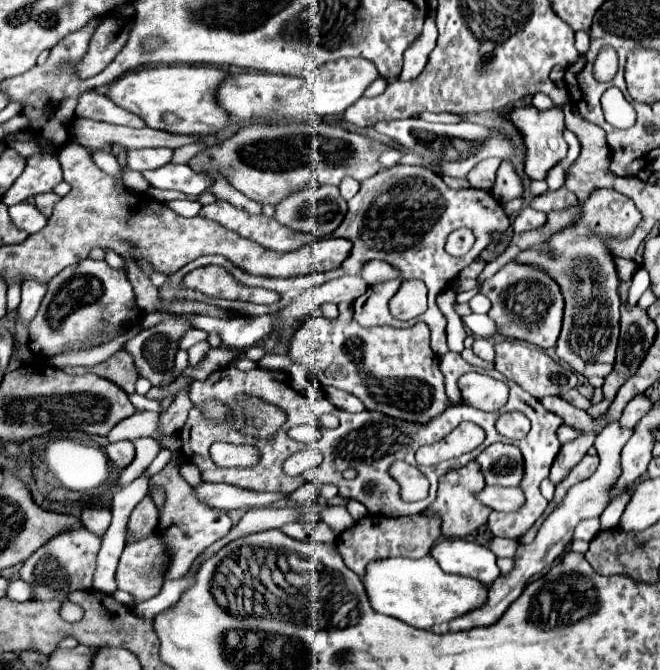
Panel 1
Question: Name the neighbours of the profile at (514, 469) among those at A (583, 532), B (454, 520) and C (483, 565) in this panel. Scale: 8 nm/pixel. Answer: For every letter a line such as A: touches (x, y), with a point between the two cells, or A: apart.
A: apart
B: touches (480, 471)
C: apart

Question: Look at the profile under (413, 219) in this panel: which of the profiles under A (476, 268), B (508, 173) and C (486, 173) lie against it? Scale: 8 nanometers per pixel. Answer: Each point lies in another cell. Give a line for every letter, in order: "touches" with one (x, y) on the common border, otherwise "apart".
A: touches (466, 266)
B: touches (495, 197)
C: touches (479, 188)

